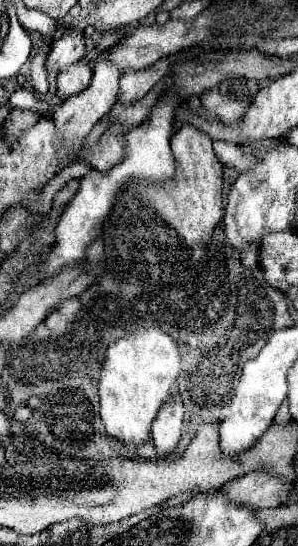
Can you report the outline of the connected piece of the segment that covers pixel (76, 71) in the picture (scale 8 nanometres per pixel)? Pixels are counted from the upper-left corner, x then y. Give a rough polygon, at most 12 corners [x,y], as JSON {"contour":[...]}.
{"contour":[[85,61],[57,75],[57,97],[87,89],[93,71]]}

